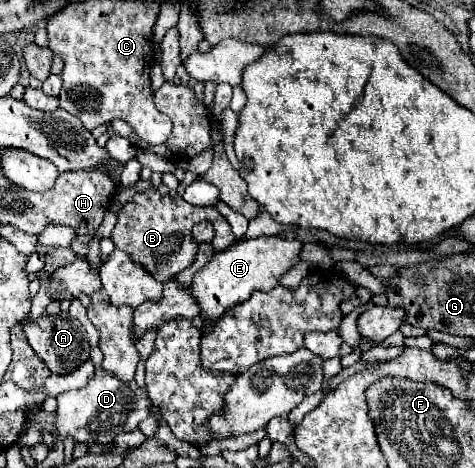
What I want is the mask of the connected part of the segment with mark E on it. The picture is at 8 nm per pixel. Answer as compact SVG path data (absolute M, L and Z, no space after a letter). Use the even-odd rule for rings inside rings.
M259 236L247 238L239 244L229 246L223 252L211 256L211 260L197 270L193 282L189 286L191 296L199 304L199 318L203 320L203 328L215 324L229 308L245 302L253 290L271 290L279 284L281 276L299 262L301 242L295 238L279 238L279 236Z

